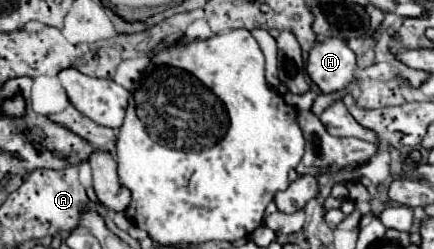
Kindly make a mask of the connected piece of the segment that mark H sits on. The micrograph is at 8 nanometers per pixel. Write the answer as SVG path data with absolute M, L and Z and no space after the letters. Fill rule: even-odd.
M340 38L316 42L306 64L308 76L324 94L350 88L356 82L356 68L356 54Z

